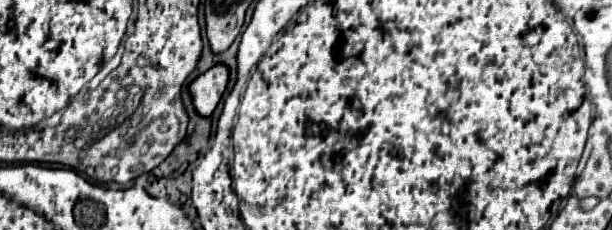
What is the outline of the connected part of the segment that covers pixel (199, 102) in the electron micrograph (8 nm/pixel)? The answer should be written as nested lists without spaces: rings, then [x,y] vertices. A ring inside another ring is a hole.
[[[225,63],[213,65],[207,73],[203,73],[191,83],[189,89],[199,115],[207,117],[215,111],[215,107],[221,101],[221,95],[227,89],[227,83],[229,83],[229,67]]]

